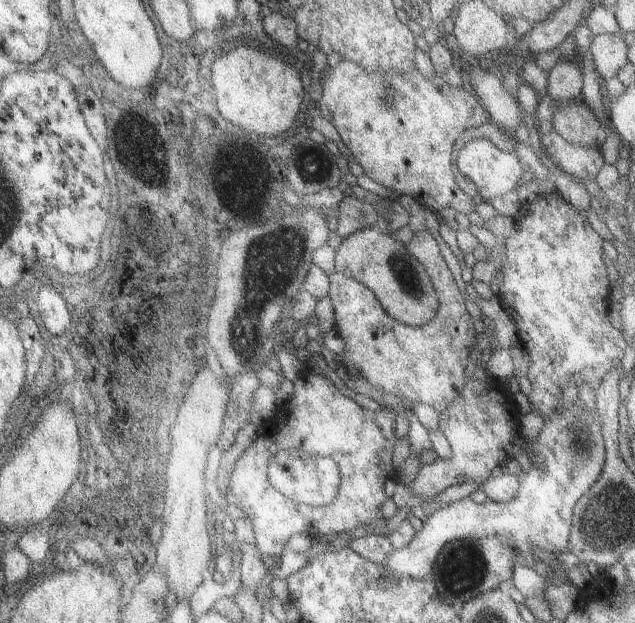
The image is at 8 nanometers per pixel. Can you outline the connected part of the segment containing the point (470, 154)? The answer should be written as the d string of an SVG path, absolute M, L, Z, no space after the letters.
M471 138L465 145L461 146L454 160L461 175L473 181L477 189L477 199L479 201L488 203L489 199L512 191L521 182L521 165L517 160L515 151L501 151L485 138Z

